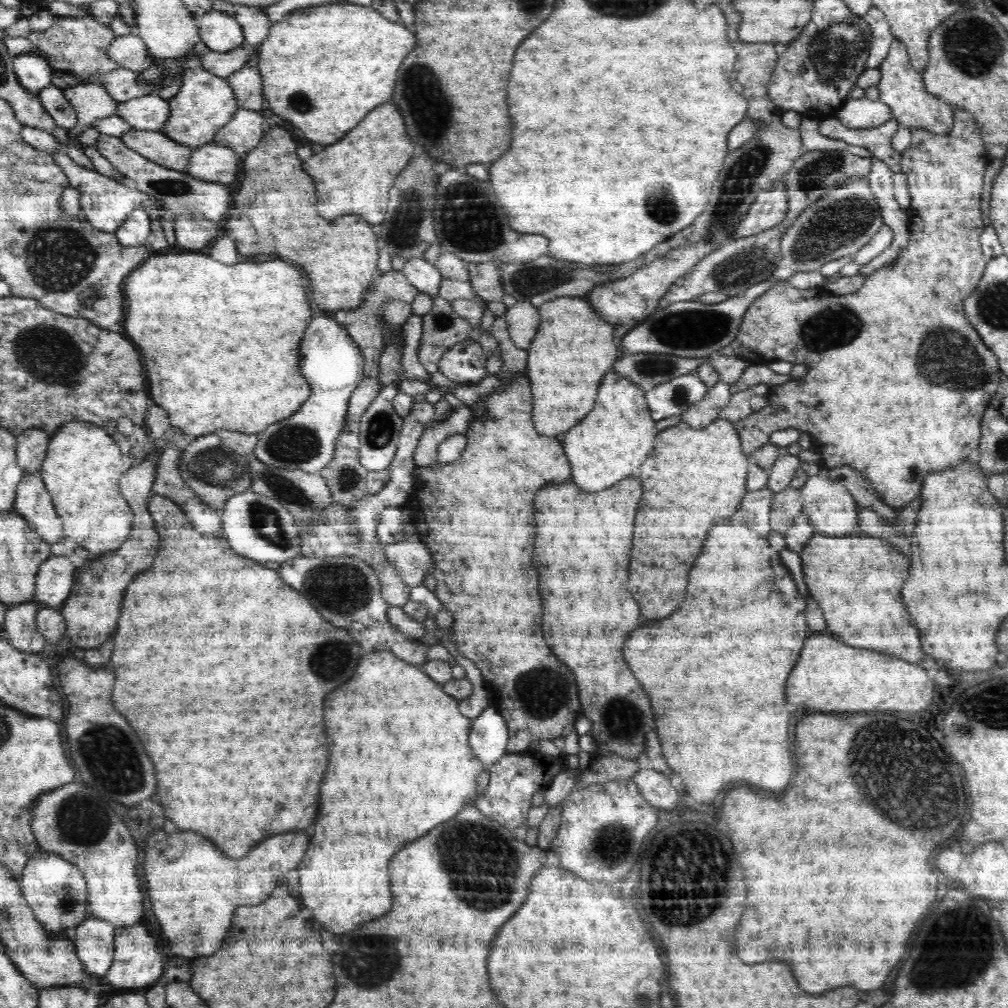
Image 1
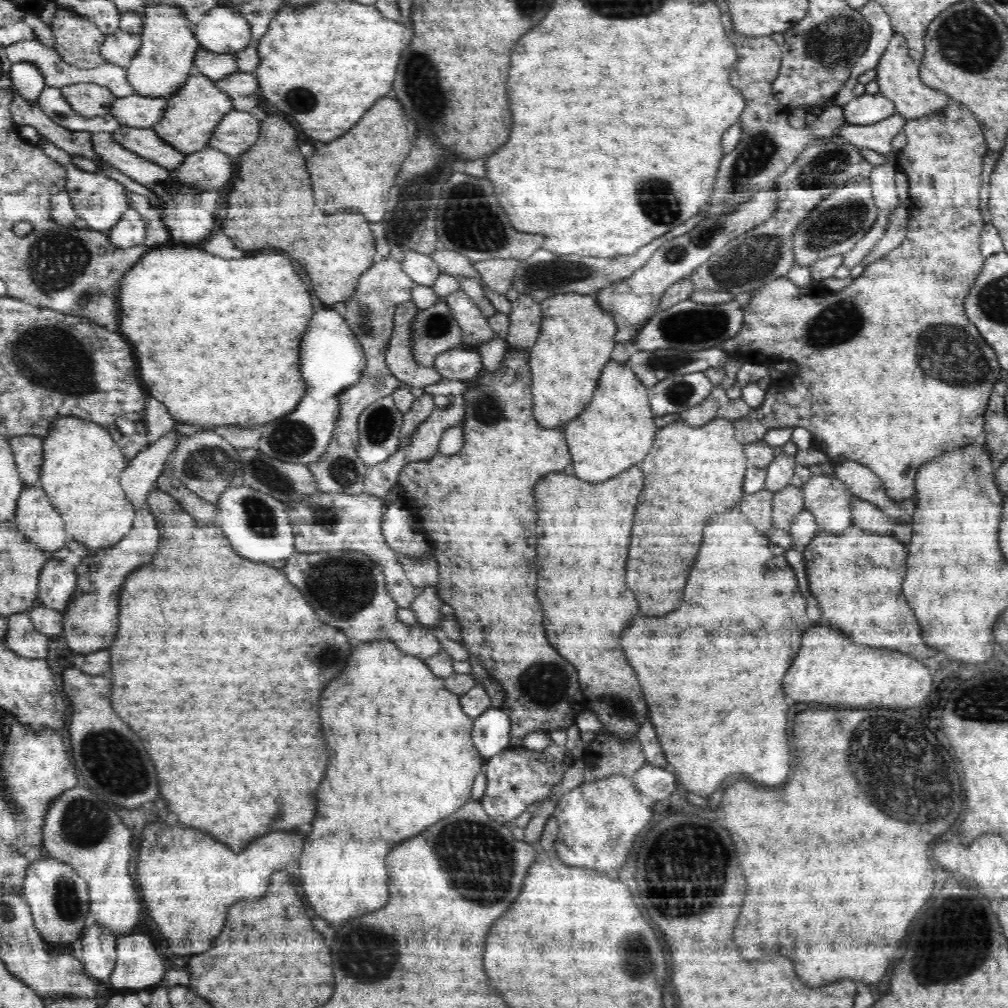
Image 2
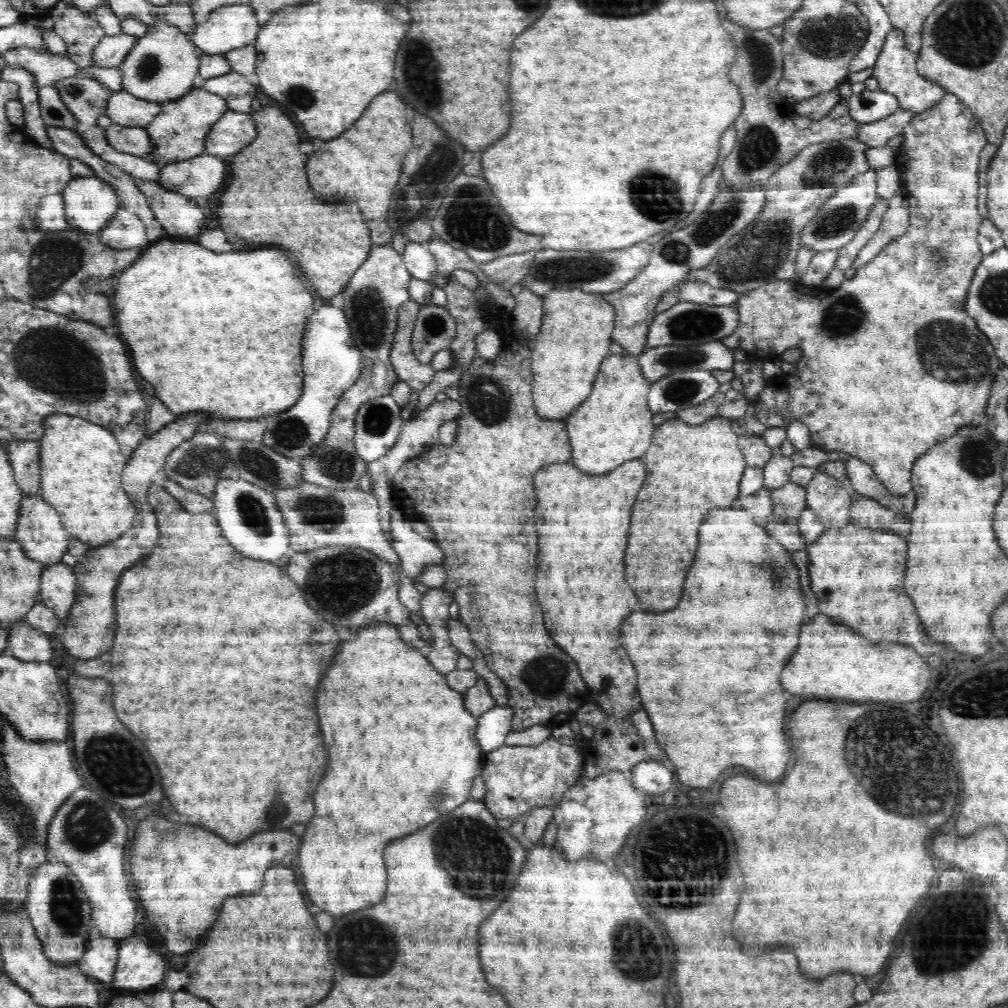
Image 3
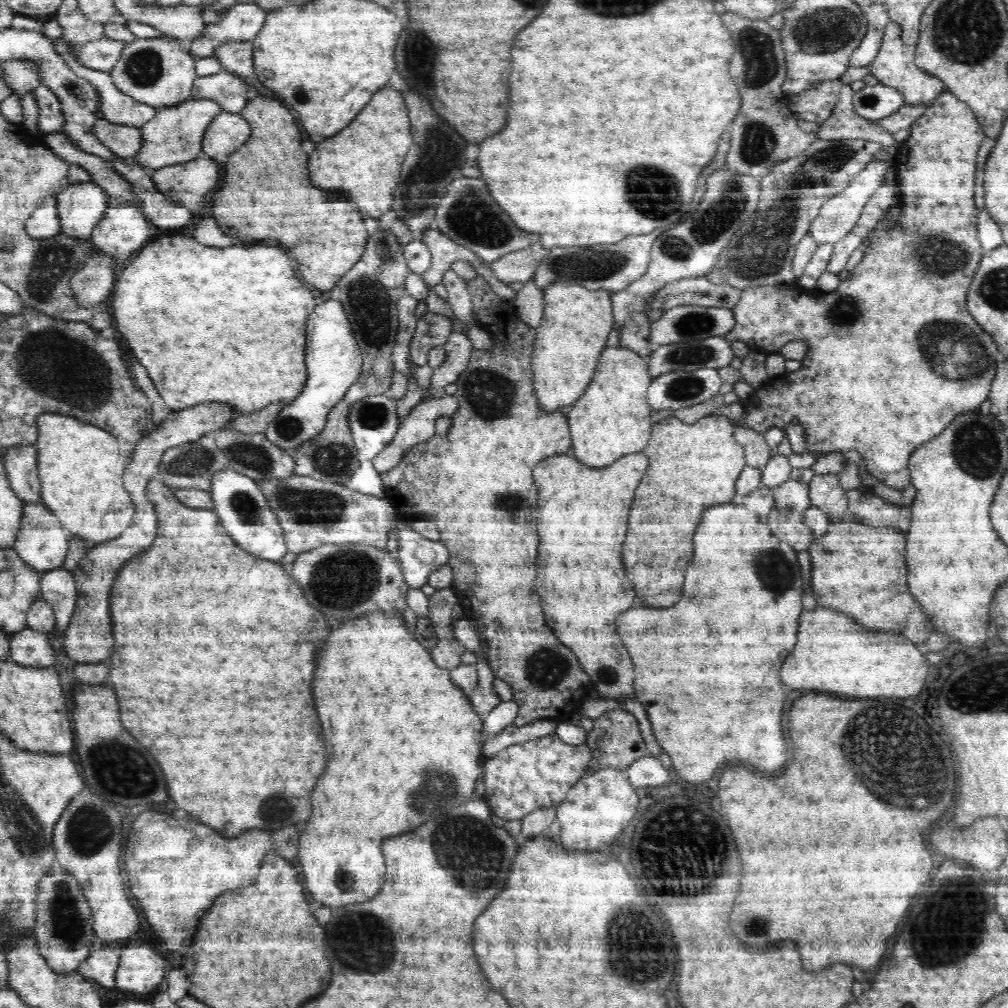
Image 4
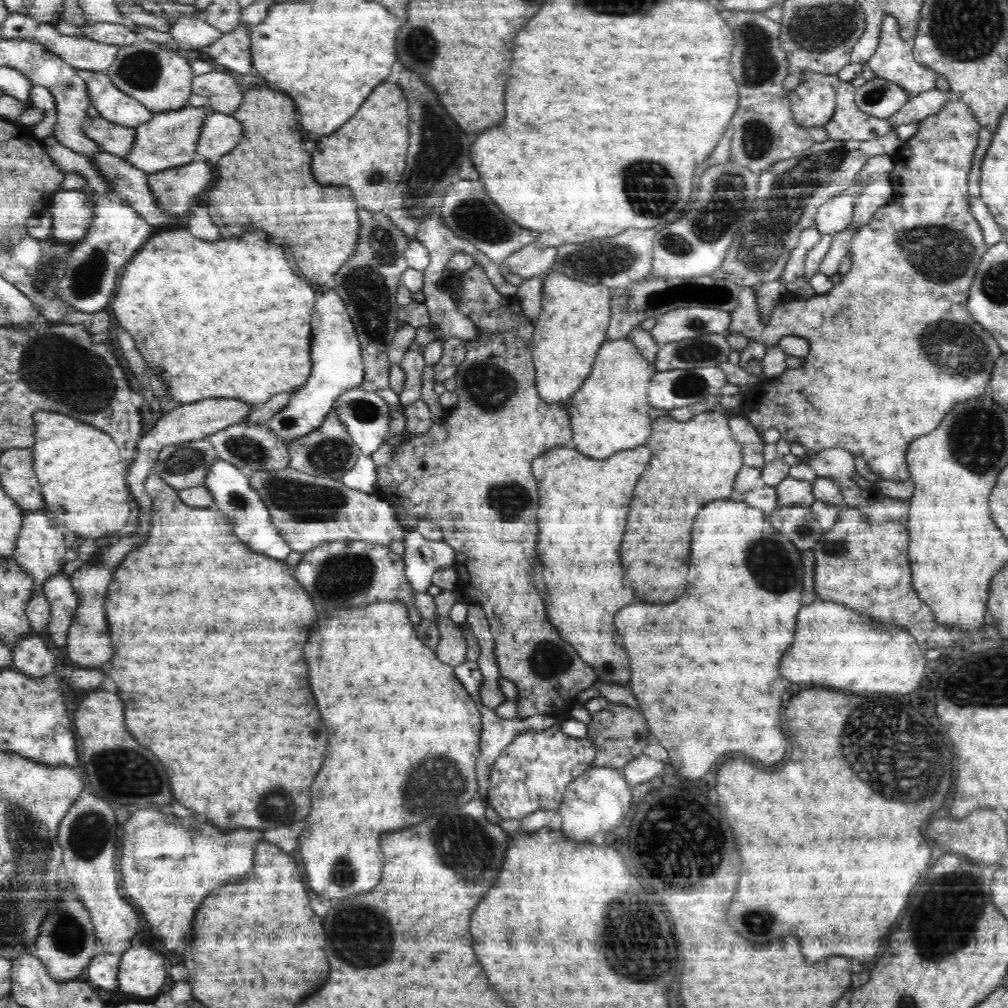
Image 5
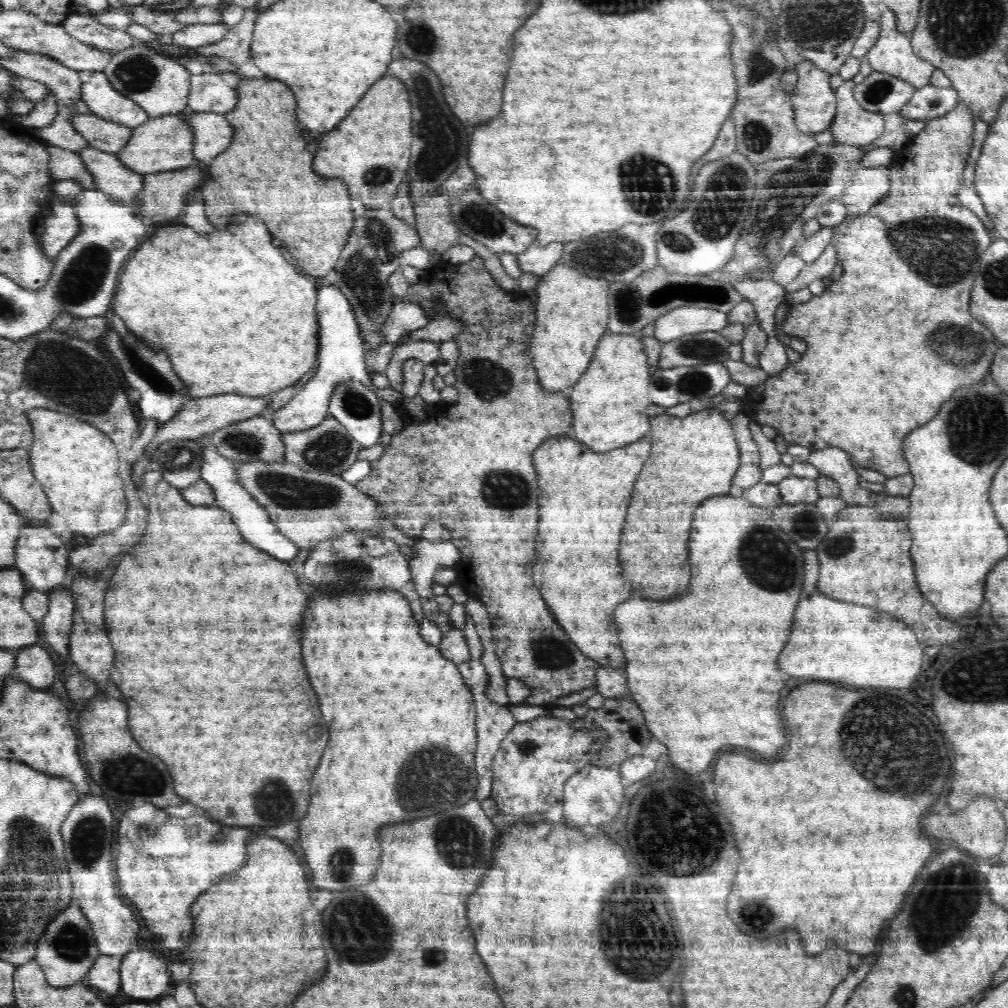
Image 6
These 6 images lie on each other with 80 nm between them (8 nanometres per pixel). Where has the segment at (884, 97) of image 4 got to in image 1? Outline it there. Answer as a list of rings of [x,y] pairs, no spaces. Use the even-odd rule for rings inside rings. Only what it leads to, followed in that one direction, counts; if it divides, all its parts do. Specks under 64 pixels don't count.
[[[848,98],[837,112],[837,119],[848,128],[876,128],[892,120],[892,109],[880,99]]]

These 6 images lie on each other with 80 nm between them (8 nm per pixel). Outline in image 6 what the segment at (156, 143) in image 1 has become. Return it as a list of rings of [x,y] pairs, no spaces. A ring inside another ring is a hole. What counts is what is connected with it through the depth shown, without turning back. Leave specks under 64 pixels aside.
[[[84,109],[69,118],[73,130],[82,135],[90,147],[104,153],[118,154],[131,137],[131,128],[101,119]]]

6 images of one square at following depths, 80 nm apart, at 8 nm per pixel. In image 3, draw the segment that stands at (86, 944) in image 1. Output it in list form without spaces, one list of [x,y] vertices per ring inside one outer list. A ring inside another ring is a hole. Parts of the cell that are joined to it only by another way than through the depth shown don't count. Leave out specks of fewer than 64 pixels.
[[[98,935],[90,938],[87,944],[86,952],[81,956],[90,968],[89,976],[93,980],[102,980],[102,982],[112,982],[117,960],[118,944],[114,939],[106,939]]]

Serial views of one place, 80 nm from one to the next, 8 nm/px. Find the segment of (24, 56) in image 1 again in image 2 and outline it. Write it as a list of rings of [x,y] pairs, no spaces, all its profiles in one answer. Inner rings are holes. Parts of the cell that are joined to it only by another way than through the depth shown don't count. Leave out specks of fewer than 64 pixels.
[[[14,63],[10,68],[10,77],[14,88],[30,102],[30,105],[37,102],[43,88],[46,87],[44,75],[32,63]]]

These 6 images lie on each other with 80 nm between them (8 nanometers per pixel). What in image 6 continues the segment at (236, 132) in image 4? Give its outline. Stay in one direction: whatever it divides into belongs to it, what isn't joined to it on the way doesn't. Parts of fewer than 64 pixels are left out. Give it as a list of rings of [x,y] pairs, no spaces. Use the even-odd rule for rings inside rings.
[[[184,113],[183,122],[189,126],[193,138],[193,157],[201,167],[210,166],[216,156],[228,148],[228,140],[232,140],[232,124],[225,115]]]

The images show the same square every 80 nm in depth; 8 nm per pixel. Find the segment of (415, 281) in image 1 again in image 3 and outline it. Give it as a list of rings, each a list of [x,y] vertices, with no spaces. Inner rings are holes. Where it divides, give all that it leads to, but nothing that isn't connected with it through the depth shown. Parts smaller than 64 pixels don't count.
[[[410,242],[402,255],[408,273],[413,278],[431,283],[437,276],[436,261],[427,243]]]

